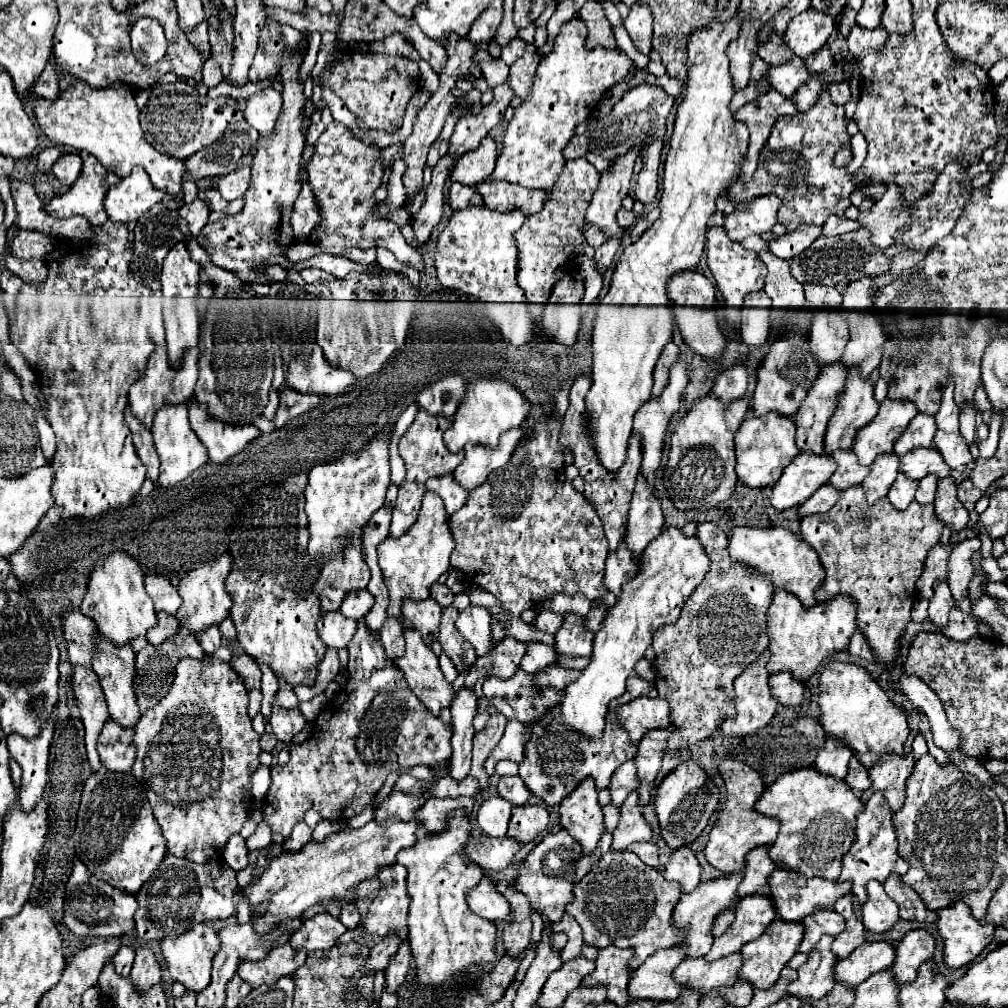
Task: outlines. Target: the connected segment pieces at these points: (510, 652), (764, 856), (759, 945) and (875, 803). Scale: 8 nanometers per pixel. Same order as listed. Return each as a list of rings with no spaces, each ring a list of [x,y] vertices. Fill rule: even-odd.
[[[506,636],[492,652],[482,656],[466,676],[466,684],[470,690],[474,690],[478,678],[482,676],[496,676],[502,680],[508,680],[516,674],[518,664],[522,656],[526,654],[526,644],[516,640],[514,636]]]
[[[754,848],[746,854],[744,878],[738,884],[738,898],[762,894],[768,896],[768,872],[772,872],[776,864],[768,856],[768,848]]]
[[[774,920],[760,938],[744,944],[740,950],[742,954],[742,968],[738,972],[740,980],[750,982],[754,988],[772,988],[772,984],[778,980],[780,970],[786,966],[786,962],[796,954],[796,948],[800,946],[802,940],[800,924],[780,924],[780,920]]]
[[[872,794],[864,812],[856,814],[856,842],[852,842],[850,850],[842,858],[842,872],[836,882],[852,882],[852,894],[858,898],[860,904],[868,900],[866,884],[868,880],[880,880],[882,884],[890,878],[890,874],[904,876],[908,872],[908,864],[900,860],[896,852],[896,832],[892,828],[892,812],[884,808],[884,796]]]

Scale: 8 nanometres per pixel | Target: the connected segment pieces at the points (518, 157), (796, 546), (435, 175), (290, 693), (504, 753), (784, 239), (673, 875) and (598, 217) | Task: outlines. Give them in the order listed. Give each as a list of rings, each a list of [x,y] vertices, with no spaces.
[[[580,18],[566,22],[554,38],[552,52],[538,64],[530,96],[514,110],[514,118],[506,130],[504,148],[490,178],[526,188],[552,188],[566,164],[562,150],[574,136],[574,128],[588,118],[592,106],[600,102],[606,90],[628,76],[632,64],[634,62],[622,50],[586,48],[584,22]]]
[[[734,528],[730,536],[730,554],[734,560],[754,568],[760,574],[770,576],[776,588],[784,588],[796,594],[804,608],[816,604],[814,592],[824,584],[826,572],[814,548],[800,536],[792,534],[788,528]]]
[[[442,156],[438,164],[432,168],[432,182],[426,188],[426,198],[422,208],[412,214],[412,228],[414,228],[414,242],[412,248],[420,252],[420,246],[428,242],[432,228],[440,222],[442,206],[444,206],[444,182],[448,178],[448,156]]]
[[[280,682],[279,689],[274,695],[274,705],[293,709],[298,707],[299,700],[296,697],[293,688],[290,684]]]
[[[510,720],[506,726],[506,732],[502,736],[502,740],[498,742],[498,746],[490,752],[490,756],[484,762],[486,774],[492,776],[494,774],[494,766],[508,758],[514,762],[520,762],[524,758],[524,740],[528,740],[528,726],[524,726],[522,722]]]
[[[820,226],[798,228],[794,232],[786,232],[770,240],[768,250],[782,260],[790,260],[792,256],[798,256],[800,252],[804,252],[804,248],[808,248],[808,244],[812,244],[818,236],[820,236]]]
[[[680,848],[680,852],[672,852],[664,878],[678,882],[682,892],[692,892],[692,888],[700,884],[700,864],[694,852],[690,848]]]
[[[644,142],[636,144],[628,154],[616,158],[612,162],[612,168],[600,174],[600,186],[588,206],[586,222],[600,226],[608,234],[608,238],[622,238],[624,234],[624,230],[616,222],[616,212],[622,208],[622,198],[630,190],[634,160],[640,156],[642,146]]]

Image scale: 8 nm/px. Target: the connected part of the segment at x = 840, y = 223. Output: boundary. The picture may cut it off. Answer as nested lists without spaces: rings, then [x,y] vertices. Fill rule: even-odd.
[[[828,216],[828,220],[822,226],[822,236],[842,236],[846,232],[852,232],[860,228],[860,224],[856,224],[854,220],[846,220],[846,218],[838,218],[838,216]]]

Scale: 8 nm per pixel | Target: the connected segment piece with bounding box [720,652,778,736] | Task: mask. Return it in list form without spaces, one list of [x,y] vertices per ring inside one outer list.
[[[768,652],[760,654],[756,662],[752,662],[736,680],[734,680],[734,690],[736,690],[736,716],[732,718],[726,718],[722,724],[720,724],[720,730],[723,734],[730,736],[742,736],[747,734],[754,734],[764,728],[774,712],[776,712],[776,706],[778,706],[778,700],[770,694],[770,688],[768,688],[768,672],[766,672],[766,662],[768,662]]]

